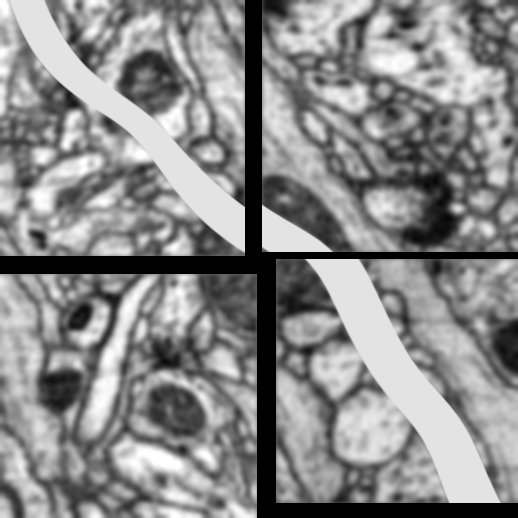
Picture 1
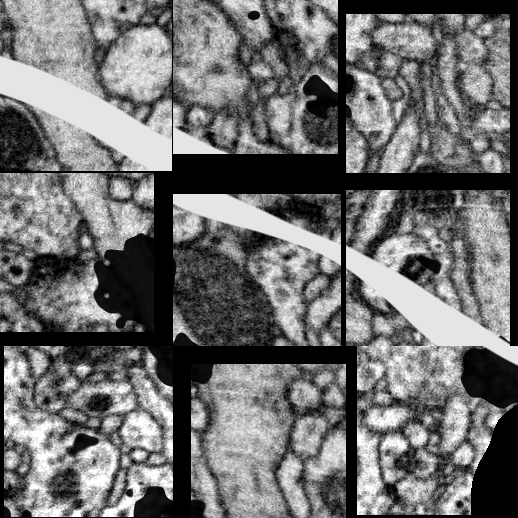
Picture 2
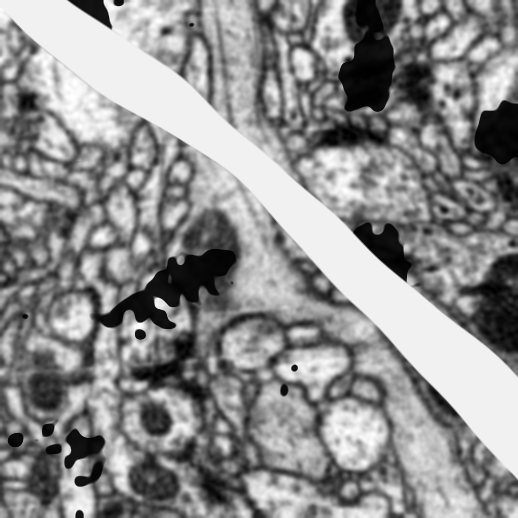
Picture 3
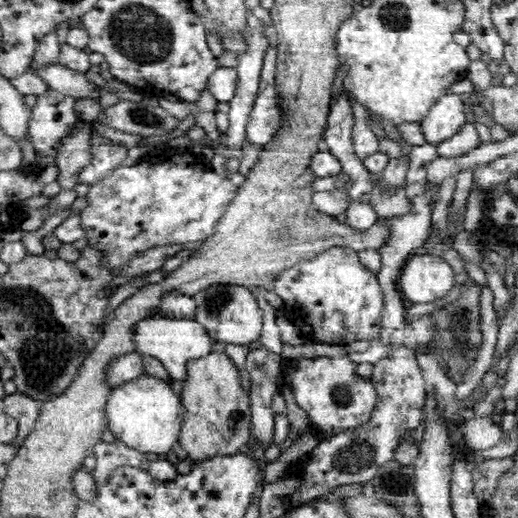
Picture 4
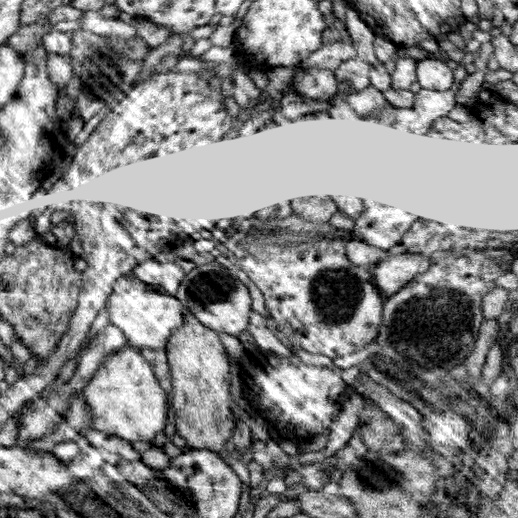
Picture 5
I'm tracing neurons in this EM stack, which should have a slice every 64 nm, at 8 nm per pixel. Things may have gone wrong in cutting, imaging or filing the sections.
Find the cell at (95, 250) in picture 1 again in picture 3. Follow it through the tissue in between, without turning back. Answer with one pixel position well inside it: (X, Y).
(116, 262)

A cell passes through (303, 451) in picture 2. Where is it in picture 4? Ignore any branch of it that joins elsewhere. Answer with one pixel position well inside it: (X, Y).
(363, 141)

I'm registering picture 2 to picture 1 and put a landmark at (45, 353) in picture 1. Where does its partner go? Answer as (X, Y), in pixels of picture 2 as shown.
(456, 227)

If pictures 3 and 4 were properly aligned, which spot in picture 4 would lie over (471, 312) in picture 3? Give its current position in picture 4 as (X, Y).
(76, 353)

